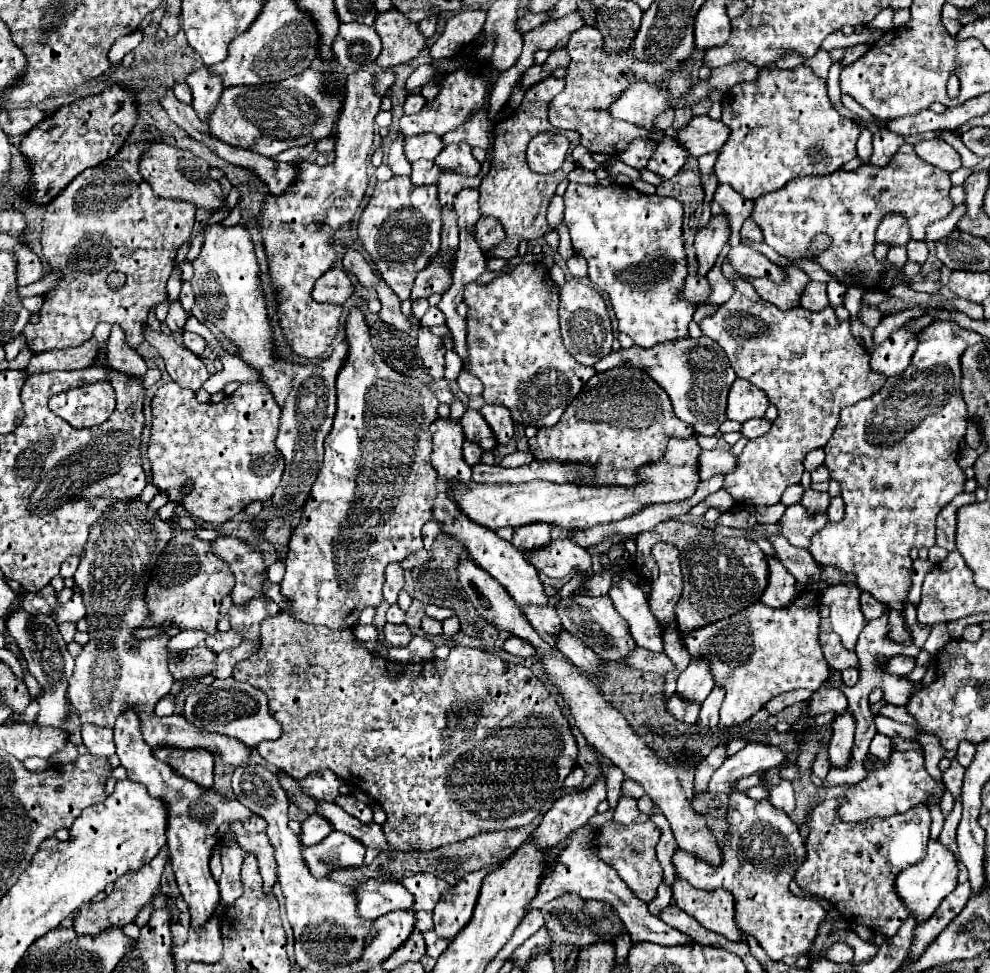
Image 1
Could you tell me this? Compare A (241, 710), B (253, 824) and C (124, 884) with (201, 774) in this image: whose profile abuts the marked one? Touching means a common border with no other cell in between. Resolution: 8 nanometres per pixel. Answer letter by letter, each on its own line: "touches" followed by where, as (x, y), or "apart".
A: apart
B: apart
C: apart

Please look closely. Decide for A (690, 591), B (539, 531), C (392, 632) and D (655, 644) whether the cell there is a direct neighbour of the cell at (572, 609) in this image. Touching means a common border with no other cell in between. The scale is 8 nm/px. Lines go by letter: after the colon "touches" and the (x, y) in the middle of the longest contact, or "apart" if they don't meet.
A: apart
B: apart
C: apart
D: touches (623, 619)

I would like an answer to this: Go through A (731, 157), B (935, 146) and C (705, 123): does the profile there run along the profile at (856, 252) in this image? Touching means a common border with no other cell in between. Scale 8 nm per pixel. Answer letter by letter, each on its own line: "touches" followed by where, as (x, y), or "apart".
A: touches (794, 179)
B: touches (927, 162)
C: apart

